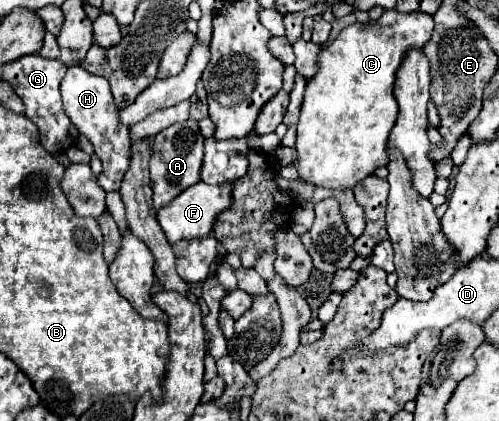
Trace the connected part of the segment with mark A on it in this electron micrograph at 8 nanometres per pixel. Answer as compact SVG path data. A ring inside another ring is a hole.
M195 120L175 122L173 126L161 130L153 138L153 156L149 162L151 168L151 188L153 188L153 208L161 210L169 202L173 202L185 188L197 184L201 178L203 166L203 134Z

